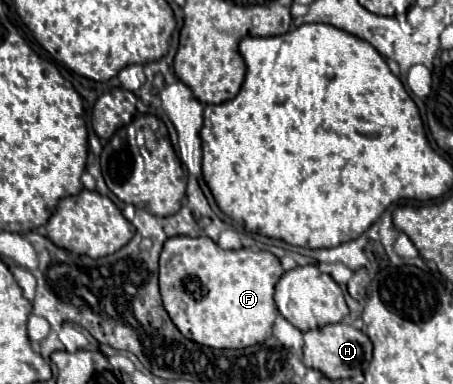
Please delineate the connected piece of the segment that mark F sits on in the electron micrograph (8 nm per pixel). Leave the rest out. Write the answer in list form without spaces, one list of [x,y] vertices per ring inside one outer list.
[[[172,237],[160,255],[164,309],[180,333],[200,345],[242,349],[266,341],[278,317],[274,285],[284,269],[270,251],[224,251],[210,237]]]

